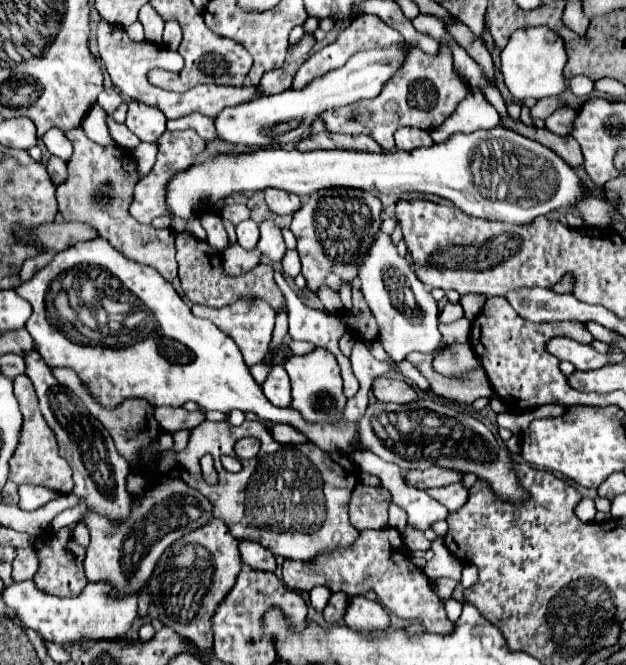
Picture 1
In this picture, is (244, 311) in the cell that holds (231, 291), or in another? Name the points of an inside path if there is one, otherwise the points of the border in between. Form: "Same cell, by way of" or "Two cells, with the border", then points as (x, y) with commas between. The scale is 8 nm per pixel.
Two cells, with the border (191, 305), (201, 304), (220, 309), (240, 300), (265, 302), (275, 310), (276, 316)

